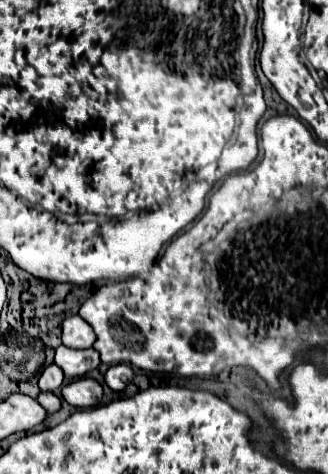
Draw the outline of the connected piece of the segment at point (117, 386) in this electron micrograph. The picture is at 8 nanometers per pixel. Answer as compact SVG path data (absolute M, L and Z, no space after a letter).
M114 364L114 366L110 366L106 370L104 380L106 380L106 384L112 390L118 392L118 390L124 390L128 386L128 382L132 380L132 376L134 376L134 372L132 372L132 368L128 364Z

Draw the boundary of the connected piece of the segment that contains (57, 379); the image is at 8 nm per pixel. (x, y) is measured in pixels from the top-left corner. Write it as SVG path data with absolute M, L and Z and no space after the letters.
M56 364L46 366L44 372L42 372L42 376L40 376L40 382L38 382L40 390L42 390L42 392L54 392L54 390L58 390L62 384L64 384L64 374L62 374L62 370L60 370Z

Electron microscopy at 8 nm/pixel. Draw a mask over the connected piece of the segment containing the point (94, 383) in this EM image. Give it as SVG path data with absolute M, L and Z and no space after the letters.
M78 378L62 386L62 396L70 406L92 408L102 398L102 384L94 378Z

